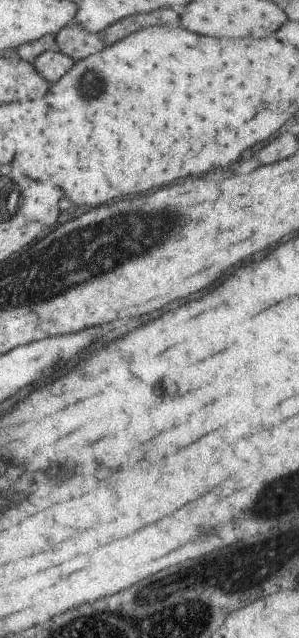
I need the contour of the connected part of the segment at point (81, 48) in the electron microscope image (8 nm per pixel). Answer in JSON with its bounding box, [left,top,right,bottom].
[55,23,98,61]

